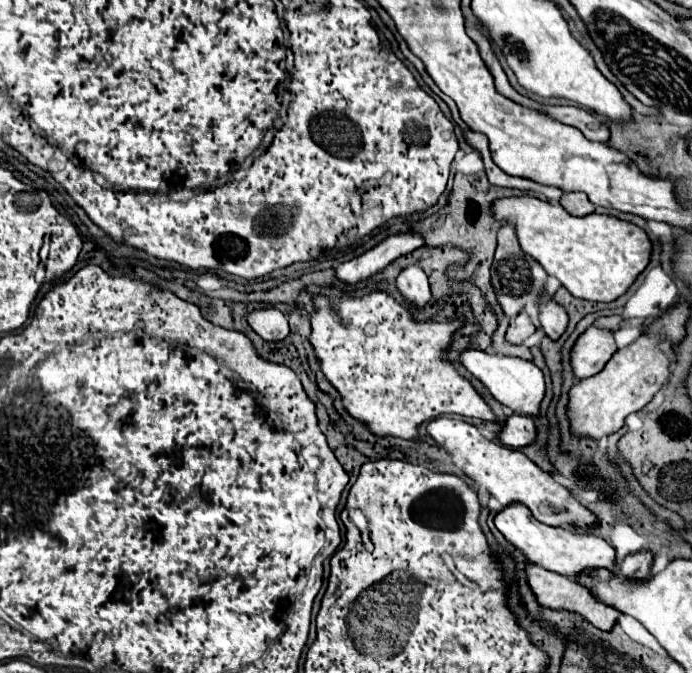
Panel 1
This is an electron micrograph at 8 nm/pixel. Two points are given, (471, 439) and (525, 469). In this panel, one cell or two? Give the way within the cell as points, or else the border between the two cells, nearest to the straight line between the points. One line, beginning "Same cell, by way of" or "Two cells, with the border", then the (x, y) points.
Same cell, by way of (465, 450), (502, 468)

